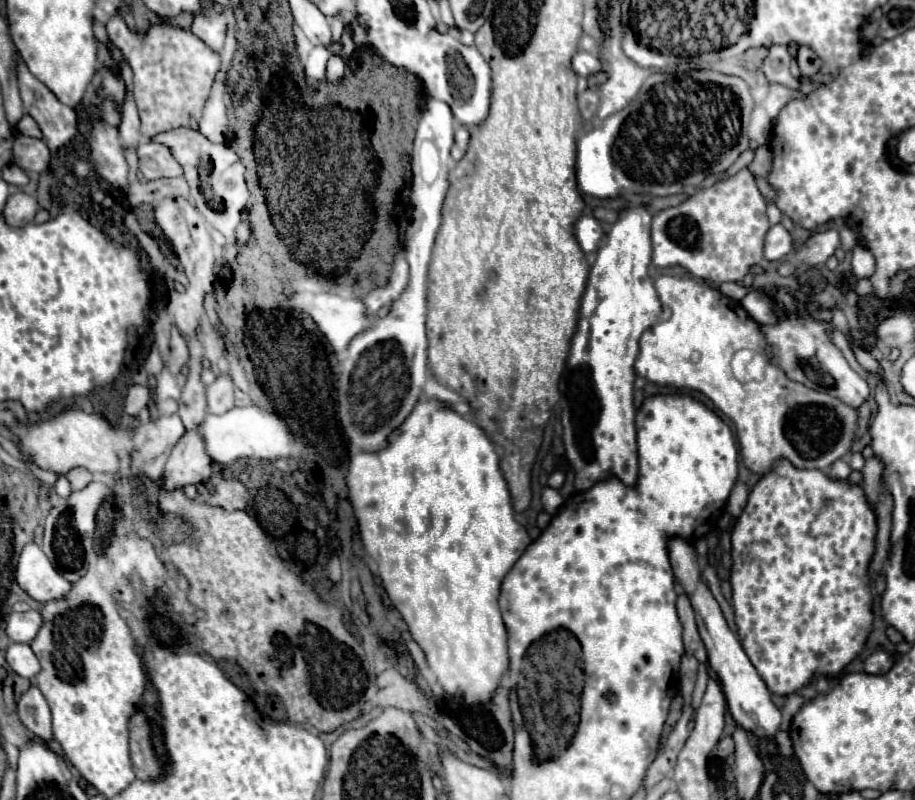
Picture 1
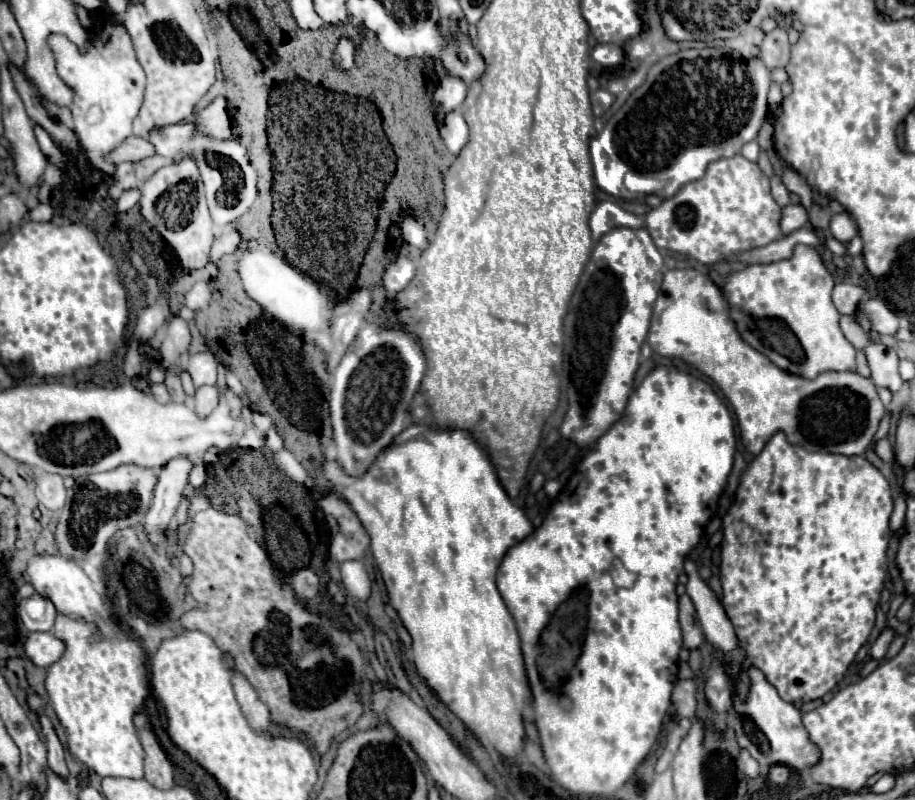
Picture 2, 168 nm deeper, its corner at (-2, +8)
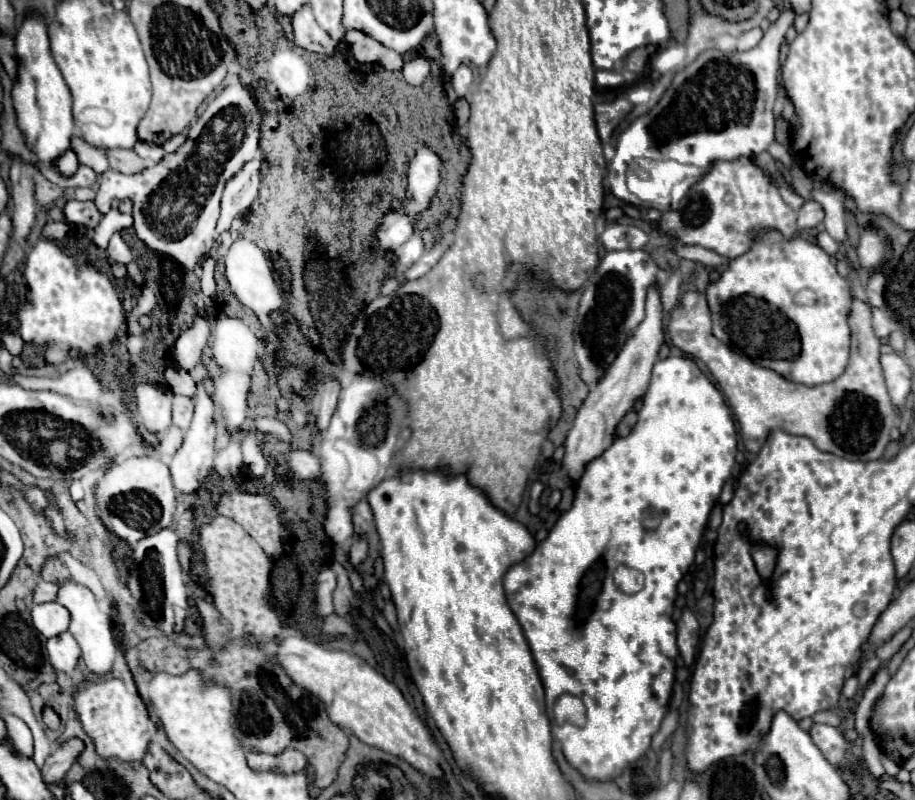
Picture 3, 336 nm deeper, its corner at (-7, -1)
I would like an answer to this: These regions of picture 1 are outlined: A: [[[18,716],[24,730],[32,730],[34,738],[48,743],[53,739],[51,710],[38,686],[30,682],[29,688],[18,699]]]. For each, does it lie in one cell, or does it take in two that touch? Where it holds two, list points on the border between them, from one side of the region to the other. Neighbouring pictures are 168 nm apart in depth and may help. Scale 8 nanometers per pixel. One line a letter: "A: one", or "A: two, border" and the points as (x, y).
A: one

